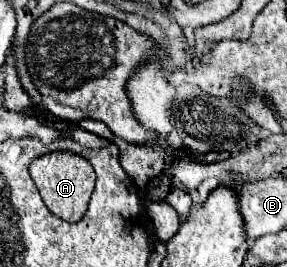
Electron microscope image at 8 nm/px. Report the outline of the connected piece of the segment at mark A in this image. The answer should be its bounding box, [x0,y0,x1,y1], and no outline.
[30,150,94,222]

